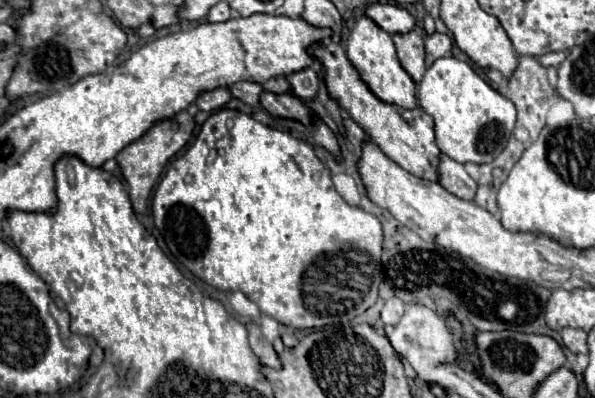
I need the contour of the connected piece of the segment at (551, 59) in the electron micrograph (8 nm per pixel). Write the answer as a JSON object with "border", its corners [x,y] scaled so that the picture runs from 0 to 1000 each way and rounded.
{"border":[[[934,128],[934,133],[921,133],[921,138],[908,138],[904,158],[914,163],[914,168],[938,168],[948,148],[951,148],[951,133]]]}

